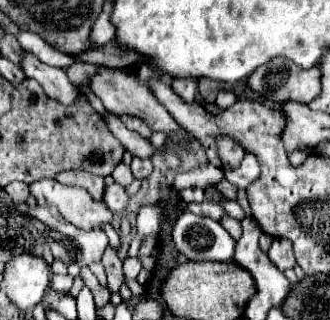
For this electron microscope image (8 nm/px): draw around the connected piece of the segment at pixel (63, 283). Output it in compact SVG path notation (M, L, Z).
M52 275L52 289L68 293L72 287L72 277L70 275Z

